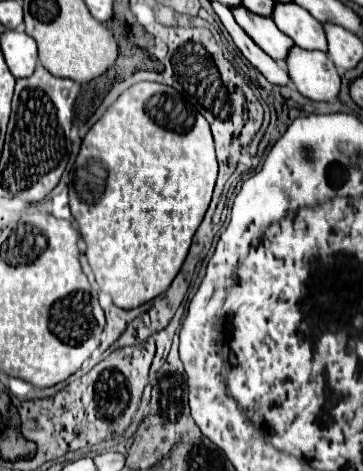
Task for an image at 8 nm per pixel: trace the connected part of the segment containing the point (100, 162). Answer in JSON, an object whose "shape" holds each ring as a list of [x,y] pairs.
{"shape":[[[137,82],[117,98],[99,122],[93,124],[75,160],[69,206],[87,242],[85,256],[93,268],[95,280],[99,288],[113,298],[115,306],[135,308],[169,288],[209,208],[215,178],[217,158],[209,122],[171,86]]]}

